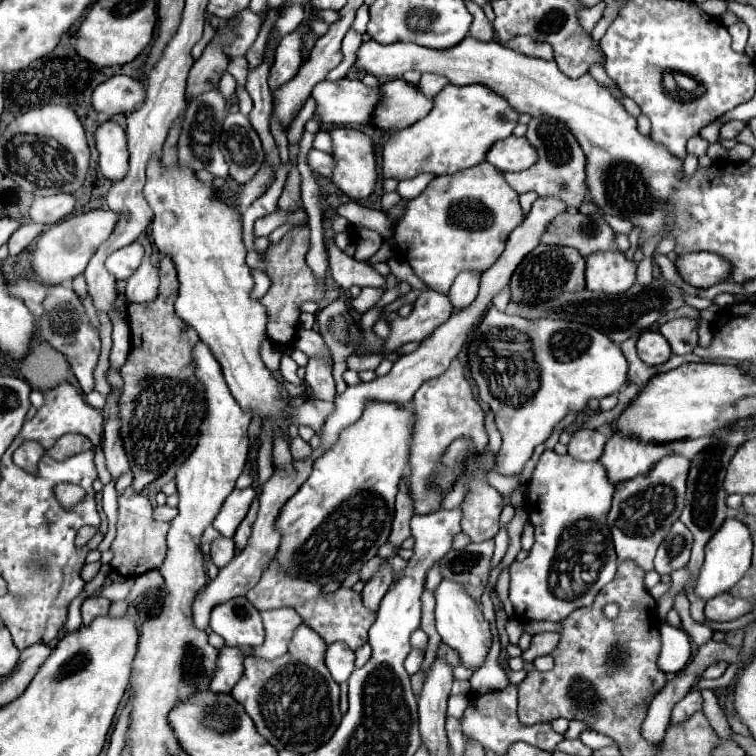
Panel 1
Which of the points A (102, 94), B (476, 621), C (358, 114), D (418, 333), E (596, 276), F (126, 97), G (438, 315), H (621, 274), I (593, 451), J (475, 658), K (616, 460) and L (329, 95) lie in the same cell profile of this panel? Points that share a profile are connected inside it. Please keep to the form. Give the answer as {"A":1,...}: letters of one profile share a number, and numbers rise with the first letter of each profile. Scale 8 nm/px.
{"A":1,"B":2,"C":3,"D":4,"E":5,"F":1,"G":4,"H":5,"I":6,"J":2,"K":7,"L":3}

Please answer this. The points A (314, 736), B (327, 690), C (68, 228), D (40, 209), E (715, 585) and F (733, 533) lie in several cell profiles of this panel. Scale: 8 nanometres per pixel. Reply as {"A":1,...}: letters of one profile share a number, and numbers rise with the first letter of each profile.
{"A":1,"B":1,"C":2,"D":3,"E":4,"F":4}

